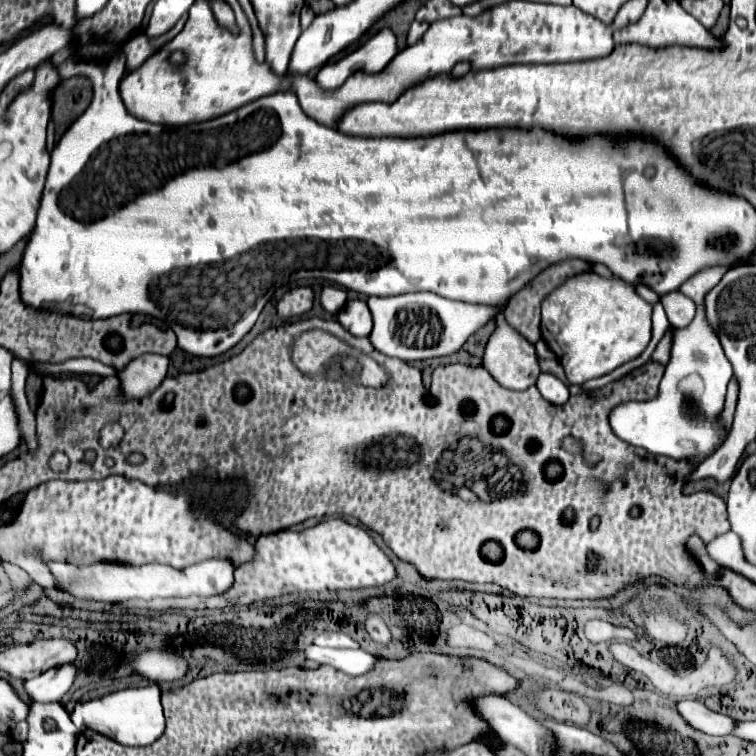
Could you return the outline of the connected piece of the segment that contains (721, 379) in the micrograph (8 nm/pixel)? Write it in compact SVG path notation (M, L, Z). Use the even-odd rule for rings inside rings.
M705 268L705 272L695 274L687 280L679 290L695 300L697 316L685 328L673 328L673 342L671 342L671 358L665 366L665 374L659 386L657 398L651 402L621 402L611 408L609 412L609 426L617 438L631 446L645 448L651 454L671 456L675 460L693 460L703 462L709 458L723 438L723 428L717 422L719 412L723 410L725 390L733 376L731 364L723 354L719 338L711 332L711 326L703 314L703 296L721 280L727 268ZM691 400L699 404L703 416L699 420L689 420L683 412L683 404Z

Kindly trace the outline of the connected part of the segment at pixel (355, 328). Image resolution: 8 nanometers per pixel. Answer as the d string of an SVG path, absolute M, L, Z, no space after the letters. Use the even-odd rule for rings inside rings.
M359 298L349 300L347 306L343 306L335 314L335 318L353 336L369 336L369 332L373 328L373 320L371 320L371 312L367 308L367 302L359 300Z

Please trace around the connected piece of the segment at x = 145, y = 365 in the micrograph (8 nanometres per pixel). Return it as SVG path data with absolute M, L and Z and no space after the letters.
M143 354L127 364L127 368L117 372L119 390L127 400L141 400L149 396L167 376L169 358Z

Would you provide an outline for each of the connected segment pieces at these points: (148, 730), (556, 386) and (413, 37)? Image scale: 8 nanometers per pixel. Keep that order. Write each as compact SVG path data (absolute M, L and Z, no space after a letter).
M157 684L143 688L127 688L107 694L97 700L77 704L71 714L73 724L81 730L83 726L123 744L123 746L149 746L165 732L165 718L161 708L161 690Z
M541 372L541 374L539 374L537 388L539 388L539 392L543 394L543 398L549 400L551 404L563 404L563 402L567 402L567 398L569 398L569 388L567 388L559 378L555 378L555 376L549 374L549 372Z
M413 22L413 24L411 24L411 30L409 30L409 36L407 36L407 44L409 44L409 46L415 44L415 42L425 34L427 28L429 28L427 22Z

